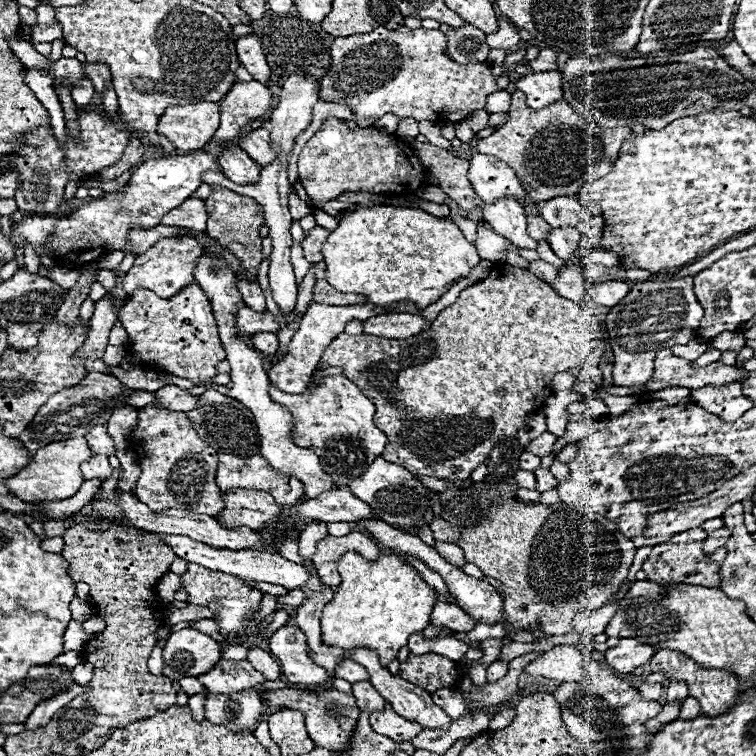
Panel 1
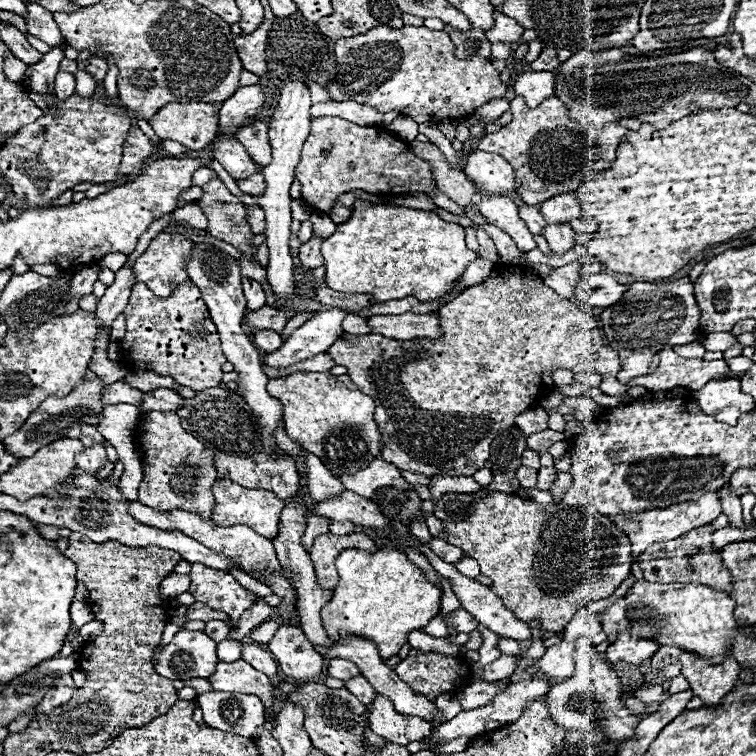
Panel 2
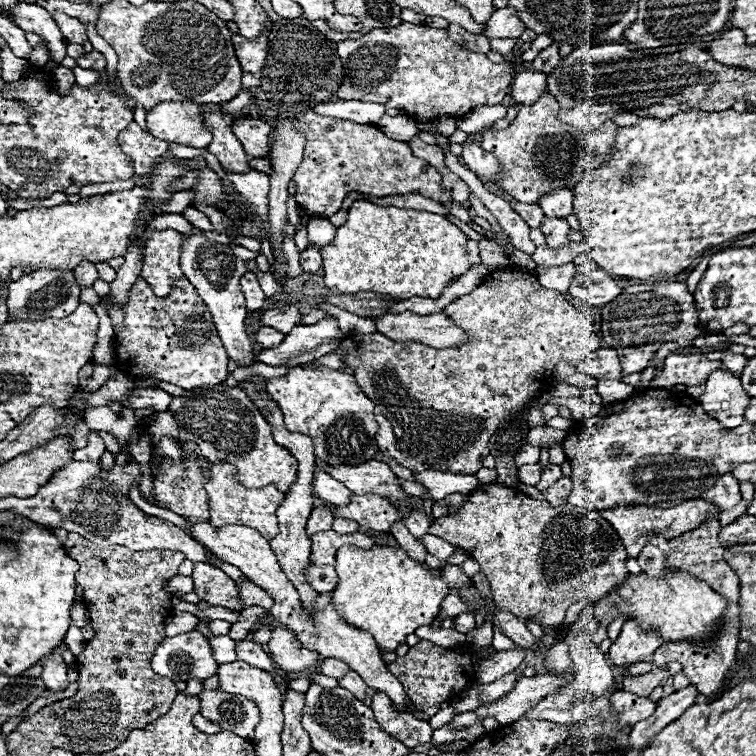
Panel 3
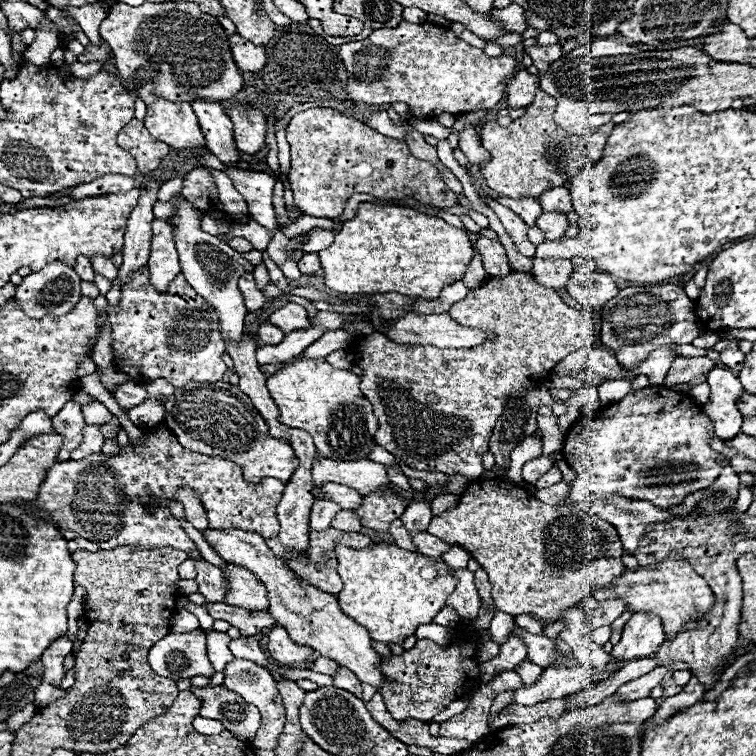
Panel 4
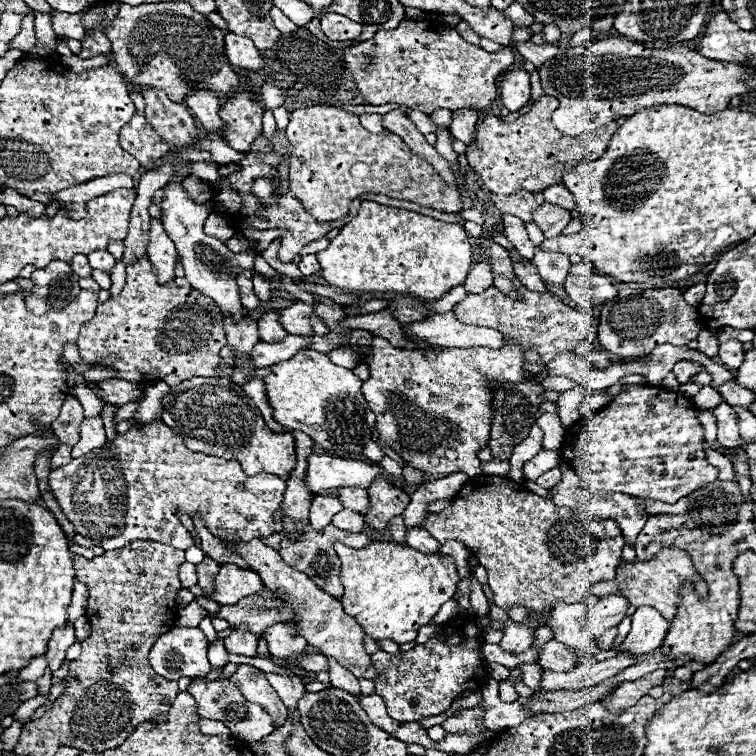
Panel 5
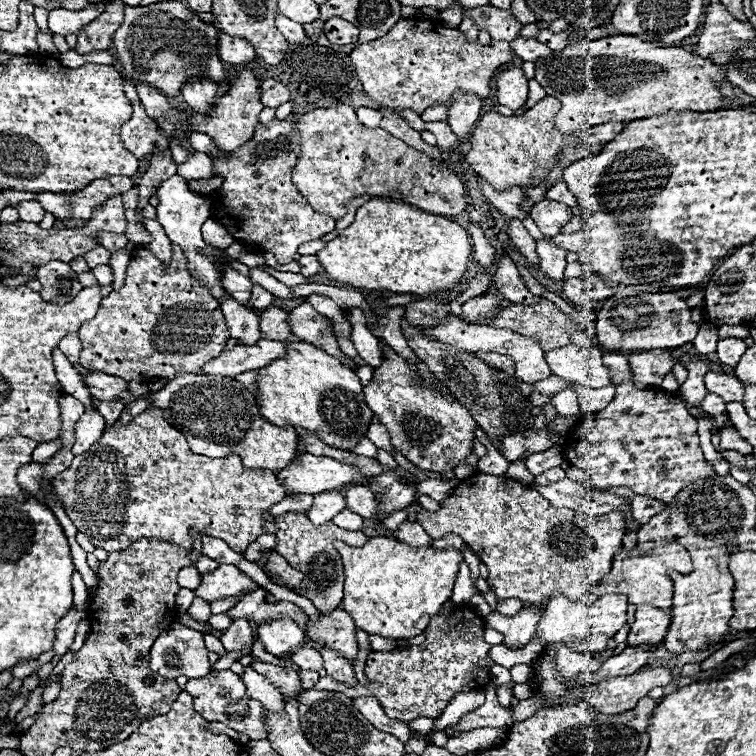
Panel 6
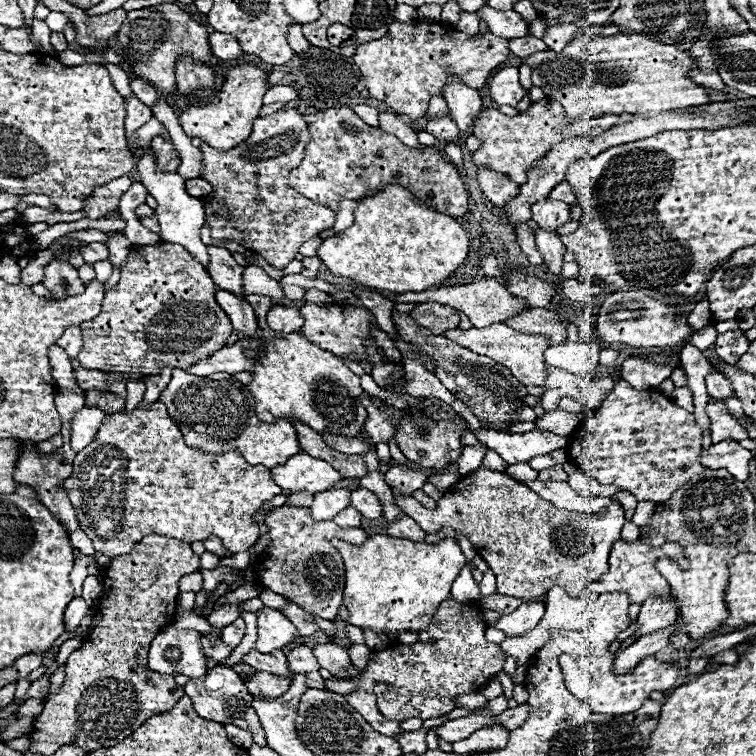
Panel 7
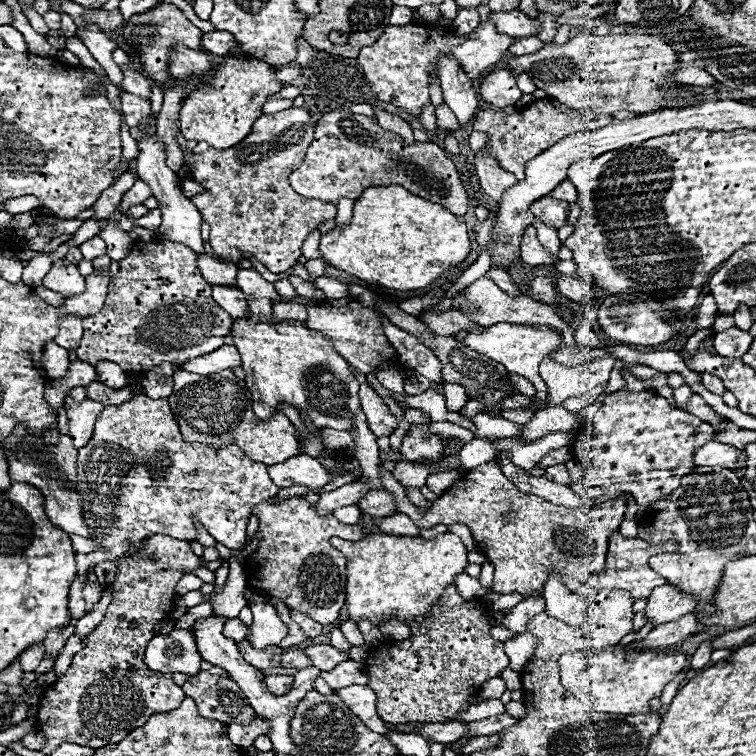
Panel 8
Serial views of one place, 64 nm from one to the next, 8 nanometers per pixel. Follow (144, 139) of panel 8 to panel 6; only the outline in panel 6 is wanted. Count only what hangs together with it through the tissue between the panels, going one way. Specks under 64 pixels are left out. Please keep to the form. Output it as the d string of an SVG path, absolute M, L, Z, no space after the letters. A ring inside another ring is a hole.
M172 176L172 178L166 178L164 182L160 182L160 186L156 186L156 196L158 196L158 206L156 206L156 212L158 212L158 222L162 224L166 236L170 238L172 244L178 244L186 258L188 258L188 270L198 278L202 280L210 290L212 290L212 296L216 300L222 298L222 294L226 294L226 290L222 288L222 282L220 282L220 272L218 268L214 266L214 260L218 254L222 254L224 250L216 248L216 246L210 246L202 240L202 234L200 234L200 228L202 224L212 216L212 204L202 198L202 196L196 196L188 190L188 182L182 178L182 176Z

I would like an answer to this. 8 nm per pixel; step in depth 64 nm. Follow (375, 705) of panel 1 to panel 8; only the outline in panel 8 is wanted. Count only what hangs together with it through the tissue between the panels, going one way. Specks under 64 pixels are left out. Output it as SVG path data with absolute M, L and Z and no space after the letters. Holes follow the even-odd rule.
M314 644L314 646L308 646L304 650L304 654L310 658L312 666L320 668L322 672L328 672L332 670L336 664L344 662L348 656L344 656L342 652L338 652L334 646L326 646L326 644Z

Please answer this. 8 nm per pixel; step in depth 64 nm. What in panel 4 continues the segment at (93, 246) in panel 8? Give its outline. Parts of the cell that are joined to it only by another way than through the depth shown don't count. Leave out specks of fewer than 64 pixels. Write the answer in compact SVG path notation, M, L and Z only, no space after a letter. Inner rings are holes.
M96 254L96 258L90 258L90 262L92 262L92 268L94 268L98 274L106 276L108 280L114 280L114 278L118 276L118 268L114 266L112 258L104 258L104 256Z

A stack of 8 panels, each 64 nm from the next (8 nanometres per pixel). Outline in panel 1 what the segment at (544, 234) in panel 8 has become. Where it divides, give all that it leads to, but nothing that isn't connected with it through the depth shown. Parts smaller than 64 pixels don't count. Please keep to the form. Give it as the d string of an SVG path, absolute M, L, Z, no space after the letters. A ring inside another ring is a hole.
M566 266L562 270L558 270L558 278L554 282L550 282L550 286L562 296L562 298L568 298L572 302L582 302L586 296L584 296L584 290L586 290L586 280L584 280L584 274L582 274L582 268L580 266Z

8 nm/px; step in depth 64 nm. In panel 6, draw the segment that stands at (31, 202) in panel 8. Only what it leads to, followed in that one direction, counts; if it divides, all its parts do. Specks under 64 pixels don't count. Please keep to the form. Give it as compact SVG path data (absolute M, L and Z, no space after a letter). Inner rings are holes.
M112 176L106 180L94 180L84 190L74 194L38 194L38 202L46 212L52 212L60 220L86 220L92 218L92 208L100 206L108 194L124 194L134 186L130 176Z

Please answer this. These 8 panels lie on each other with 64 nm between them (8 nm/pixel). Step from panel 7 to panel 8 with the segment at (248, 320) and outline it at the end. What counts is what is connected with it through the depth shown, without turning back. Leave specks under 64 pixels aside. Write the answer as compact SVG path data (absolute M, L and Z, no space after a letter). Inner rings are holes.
M212 284L212 290L214 290L214 300L232 316L232 320L240 320L248 316L248 304L240 288Z

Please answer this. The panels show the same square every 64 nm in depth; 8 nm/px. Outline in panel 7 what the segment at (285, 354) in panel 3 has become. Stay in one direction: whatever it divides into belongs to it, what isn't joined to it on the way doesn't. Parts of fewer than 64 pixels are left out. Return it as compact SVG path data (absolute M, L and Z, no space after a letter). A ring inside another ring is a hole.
M244 340L240 344L236 342L234 346L224 346L222 350L212 354L212 358L206 358L204 362L196 362L196 366L192 366L190 374L208 376L208 374L214 374L214 372L228 372L228 374L250 372L254 364L244 358L242 346L244 346Z

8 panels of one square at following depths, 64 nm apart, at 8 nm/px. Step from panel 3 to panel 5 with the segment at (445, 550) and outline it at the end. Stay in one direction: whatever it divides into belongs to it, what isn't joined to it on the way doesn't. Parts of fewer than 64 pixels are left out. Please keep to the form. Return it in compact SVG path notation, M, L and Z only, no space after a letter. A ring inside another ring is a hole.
M414 526L414 528L406 528L406 544L424 552L424 554L432 554L432 552L438 552L438 542L420 526Z

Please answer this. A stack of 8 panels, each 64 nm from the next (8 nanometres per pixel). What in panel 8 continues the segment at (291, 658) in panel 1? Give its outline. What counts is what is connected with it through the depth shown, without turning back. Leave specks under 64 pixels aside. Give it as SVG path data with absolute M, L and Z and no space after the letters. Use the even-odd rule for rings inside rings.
M262 596L248 598L248 606L252 610L252 624L248 630L248 640L254 648L278 646L286 636L286 626L276 614L276 608L268 604Z

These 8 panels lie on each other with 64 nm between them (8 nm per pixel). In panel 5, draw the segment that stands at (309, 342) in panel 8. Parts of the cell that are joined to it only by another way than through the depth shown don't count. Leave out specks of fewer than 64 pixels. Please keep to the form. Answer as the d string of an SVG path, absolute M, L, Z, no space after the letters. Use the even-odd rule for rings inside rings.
M254 276L252 280L254 280L254 290L256 290L256 296L260 298L260 302L268 302L272 298L270 284L262 276ZM300 350L296 352L290 360L278 362L274 366L270 366L270 374L264 376L264 384L266 384L266 398L268 404L272 406L272 418L292 430L302 430L304 434L308 434L320 448L324 450L332 450L338 456L342 454L360 454L362 446L370 440L374 424L376 424L376 416L374 412L368 408L360 388L362 388L362 380L348 368L336 366L328 354L320 354L316 350Z

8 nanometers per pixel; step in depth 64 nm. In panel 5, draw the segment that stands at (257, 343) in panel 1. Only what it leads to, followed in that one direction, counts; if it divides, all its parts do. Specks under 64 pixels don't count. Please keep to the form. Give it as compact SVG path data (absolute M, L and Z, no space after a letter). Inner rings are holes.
M270 310L258 320L258 332L260 332L260 340L264 342L282 342L288 336L288 332L280 322L278 310Z

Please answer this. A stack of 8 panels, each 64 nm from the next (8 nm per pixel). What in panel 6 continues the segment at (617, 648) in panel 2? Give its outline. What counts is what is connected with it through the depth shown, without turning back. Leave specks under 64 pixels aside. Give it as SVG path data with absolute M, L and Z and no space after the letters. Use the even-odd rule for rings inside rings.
M640 604L636 610L636 622L632 624L628 634L628 646L642 642L656 644L660 638L666 636L670 624L672 624L672 614L668 610Z

